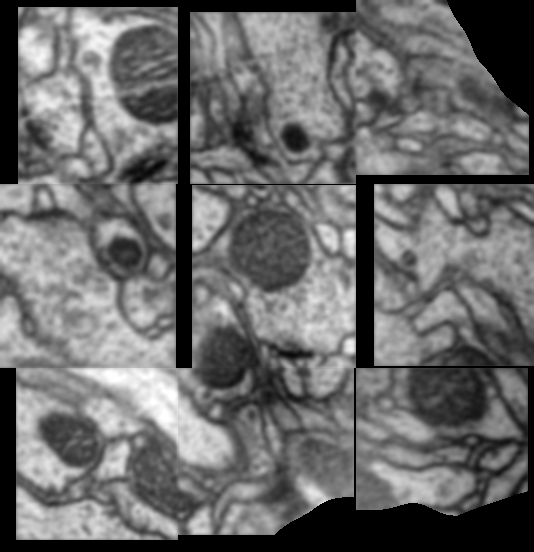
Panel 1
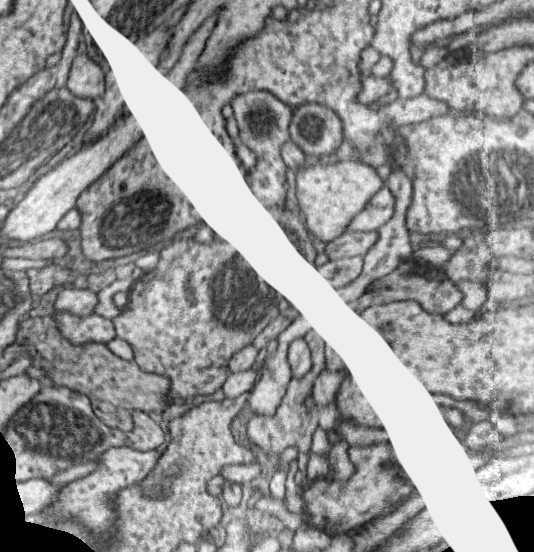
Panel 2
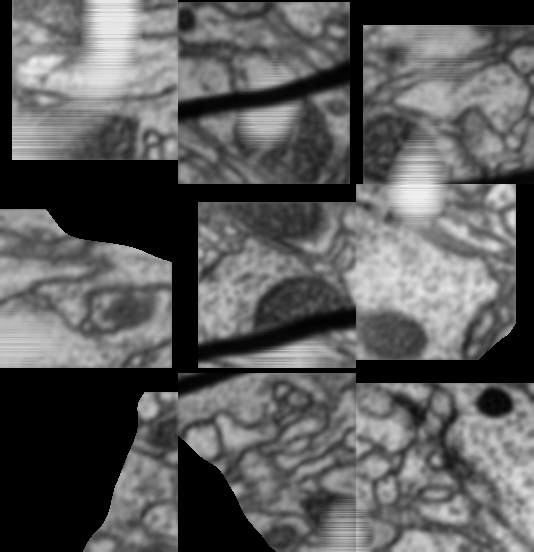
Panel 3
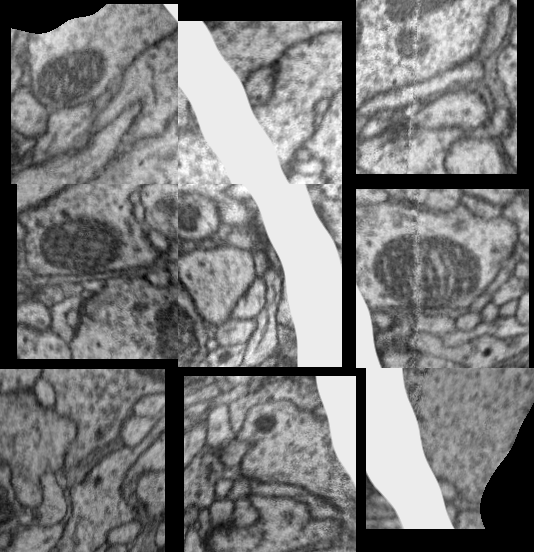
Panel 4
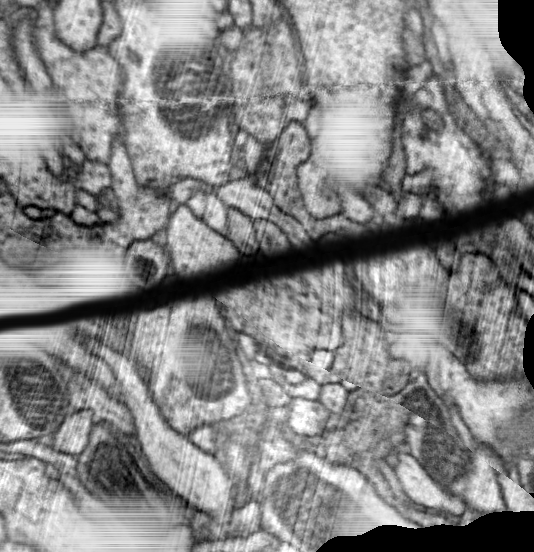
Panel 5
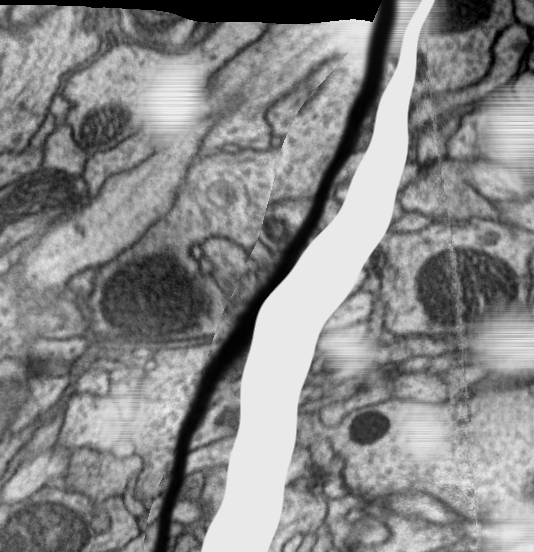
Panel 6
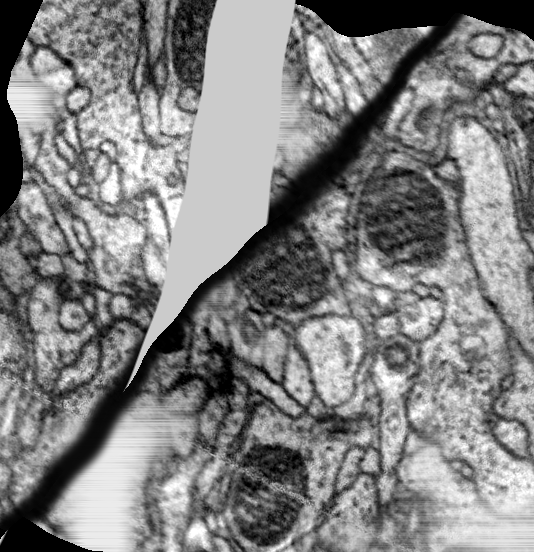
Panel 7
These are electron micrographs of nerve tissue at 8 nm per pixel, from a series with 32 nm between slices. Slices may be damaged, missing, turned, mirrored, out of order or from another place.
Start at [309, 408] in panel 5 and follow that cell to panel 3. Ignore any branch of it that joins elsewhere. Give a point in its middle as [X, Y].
[525, 60]

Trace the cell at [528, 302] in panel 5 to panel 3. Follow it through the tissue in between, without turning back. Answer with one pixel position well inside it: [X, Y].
[235, 439]

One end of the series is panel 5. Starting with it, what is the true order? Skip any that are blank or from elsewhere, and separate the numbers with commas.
5, 2, 4, 1, 7, 6, 3

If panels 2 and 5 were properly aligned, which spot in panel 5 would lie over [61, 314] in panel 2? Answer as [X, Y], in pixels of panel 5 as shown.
[321, 427]

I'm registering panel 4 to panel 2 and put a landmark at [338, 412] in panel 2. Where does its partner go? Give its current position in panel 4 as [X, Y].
[246, 469]

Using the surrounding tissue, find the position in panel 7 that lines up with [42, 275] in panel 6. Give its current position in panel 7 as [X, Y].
[469, 144]

